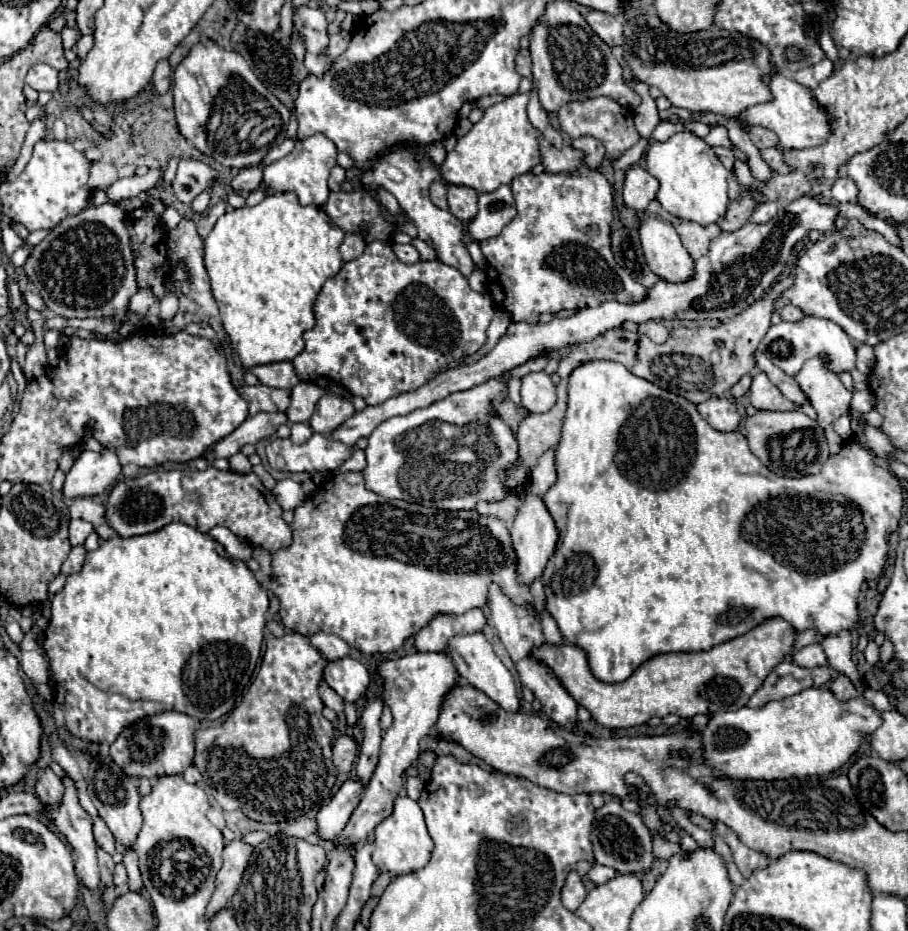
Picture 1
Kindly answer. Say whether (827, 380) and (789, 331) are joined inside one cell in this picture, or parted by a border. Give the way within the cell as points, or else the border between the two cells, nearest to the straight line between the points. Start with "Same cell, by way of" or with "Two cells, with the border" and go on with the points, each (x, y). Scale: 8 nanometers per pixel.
Two cells, with the border (795, 377), (808, 360), (820, 354), (827, 355), (828, 360), (830, 360), (830, 368), (834, 372), (839, 373)

